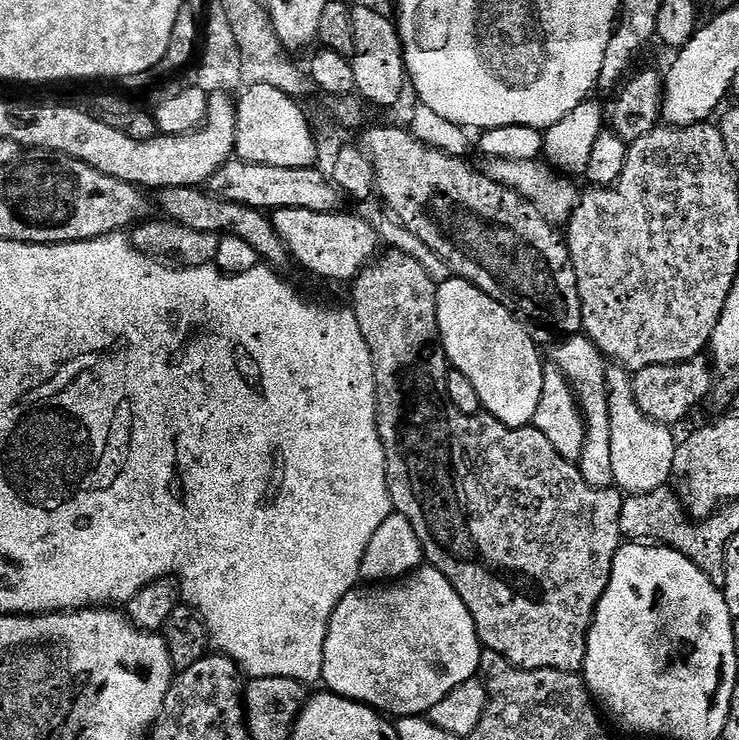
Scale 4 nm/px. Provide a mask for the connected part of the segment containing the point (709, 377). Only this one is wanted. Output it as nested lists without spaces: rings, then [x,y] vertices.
[[[703,355],[666,366],[646,366],[631,377],[633,396],[642,412],[664,425],[677,426],[714,392],[714,368]]]

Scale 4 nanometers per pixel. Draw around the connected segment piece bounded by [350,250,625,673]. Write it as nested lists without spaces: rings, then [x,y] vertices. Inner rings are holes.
[[[388,250],[373,263],[371,266],[364,269],[359,276],[356,277],[352,288],[352,301],[350,307],[352,313],[358,318],[358,330],[362,330],[362,338],[366,338],[366,346],[372,355],[374,362],[374,378],[376,379],[376,429],[380,435],[380,441],[384,447],[386,454],[386,474],[388,475],[388,493],[392,499],[392,506],[395,511],[398,511],[406,517],[410,522],[410,526],[414,526],[414,534],[418,534],[420,545],[424,548],[425,561],[431,567],[437,568],[439,572],[454,586],[454,590],[458,590],[458,598],[462,598],[462,602],[466,602],[466,610],[470,610],[470,614],[474,618],[474,626],[476,633],[480,639],[481,645],[489,652],[497,652],[508,659],[509,664],[514,664],[518,668],[553,668],[554,670],[562,670],[563,672],[579,673],[584,666],[584,655],[586,654],[586,646],[588,645],[588,627],[592,624],[592,619],[596,613],[598,602],[602,598],[602,594],[606,590],[606,586],[610,582],[610,574],[612,573],[612,563],[616,557],[616,552],[620,549],[622,537],[620,534],[620,515],[622,514],[622,506],[625,502],[625,497],[621,495],[615,487],[611,488],[595,488],[586,482],[586,478],[582,478],[579,467],[573,461],[562,458],[562,454],[558,454],[558,450],[554,450],[554,445],[546,439],[546,434],[542,434],[534,426],[526,428],[508,428],[501,420],[495,420],[493,416],[487,414],[477,414],[467,416],[456,409],[453,404],[448,401],[448,391],[446,390],[446,378],[450,371],[448,356],[444,353],[444,343],[440,341],[440,327],[438,326],[438,302],[436,301],[436,290],[438,284],[430,278],[430,275],[422,268],[421,262],[418,259],[412,258],[409,254],[400,253],[398,251]]]

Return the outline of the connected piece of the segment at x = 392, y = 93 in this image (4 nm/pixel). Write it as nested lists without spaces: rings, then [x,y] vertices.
[[[353,11],[354,20],[354,54],[351,56],[354,66],[356,92],[369,105],[377,104],[380,108],[392,108],[404,92],[404,84],[409,83],[408,71],[404,65],[404,51],[400,41],[400,32],[391,15],[378,16]]]

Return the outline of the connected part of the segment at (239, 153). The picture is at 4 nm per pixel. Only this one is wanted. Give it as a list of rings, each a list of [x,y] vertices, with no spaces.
[[[247,85],[239,93],[236,100],[236,156],[241,160],[249,160],[255,164],[266,166],[286,166],[287,168],[310,168],[316,161],[316,136],[308,125],[308,116],[299,108],[293,97],[282,94],[282,90],[274,90],[274,86]]]

